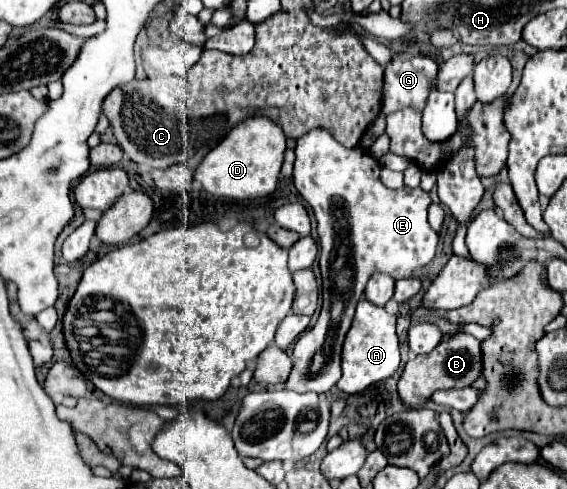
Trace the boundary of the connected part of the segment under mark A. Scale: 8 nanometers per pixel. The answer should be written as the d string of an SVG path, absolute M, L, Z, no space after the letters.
M361 300L357 304L353 324L343 344L343 354L341 354L343 376L339 378L337 388L345 394L357 394L369 388L371 384L393 376L397 368L399 368L399 342L395 334L395 316L389 314L385 308Z

